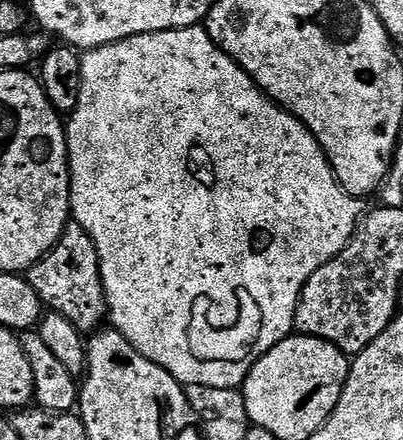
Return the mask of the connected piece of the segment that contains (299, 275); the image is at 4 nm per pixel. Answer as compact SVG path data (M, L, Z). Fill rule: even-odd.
M200 25L178 27L174 31L142 33L138 37L126 37L117 43L102 45L92 51L83 52L82 94L78 96L76 110L67 116L66 134L68 137L68 174L72 176L70 215L75 223L82 225L82 229L86 229L86 233L90 233L90 237L98 249L100 276L104 282L104 292L108 302L111 326L118 333L122 333L122 337L126 337L126 341L130 341L130 345L134 345L134 349L138 349L138 353L142 353L142 357L146 357L150 361L154 361L154 365L166 369L166 373L170 373L185 388L190 385L206 385L214 389L226 389L227 387L243 388L244 378L250 373L253 365L263 355L270 353L270 349L274 349L274 345L278 345L283 339L287 339L289 335L293 334L296 326L296 306L306 281L310 281L310 277L314 277L314 273L318 273L318 269L322 269L322 265L326 265L326 261L338 257L338 253L342 253L342 249L346 249L346 245L352 240L352 235L355 233L356 227L362 218L362 210L360 211L360 207L362 207L361 200L344 191L343 185L336 179L336 175L332 171L332 166L326 157L326 153L318 145L315 137L306 129L306 125L299 123L289 111L279 107L265 91L260 90L256 82L210 38L207 30Z

